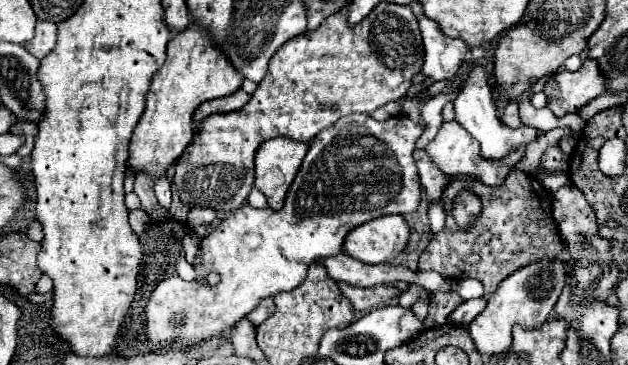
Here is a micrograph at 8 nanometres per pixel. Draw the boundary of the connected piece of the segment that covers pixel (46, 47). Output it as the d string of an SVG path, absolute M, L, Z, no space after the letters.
M36 22L36 36L24 44L24 48L34 54L38 60L52 52L56 46L56 24L54 22Z

